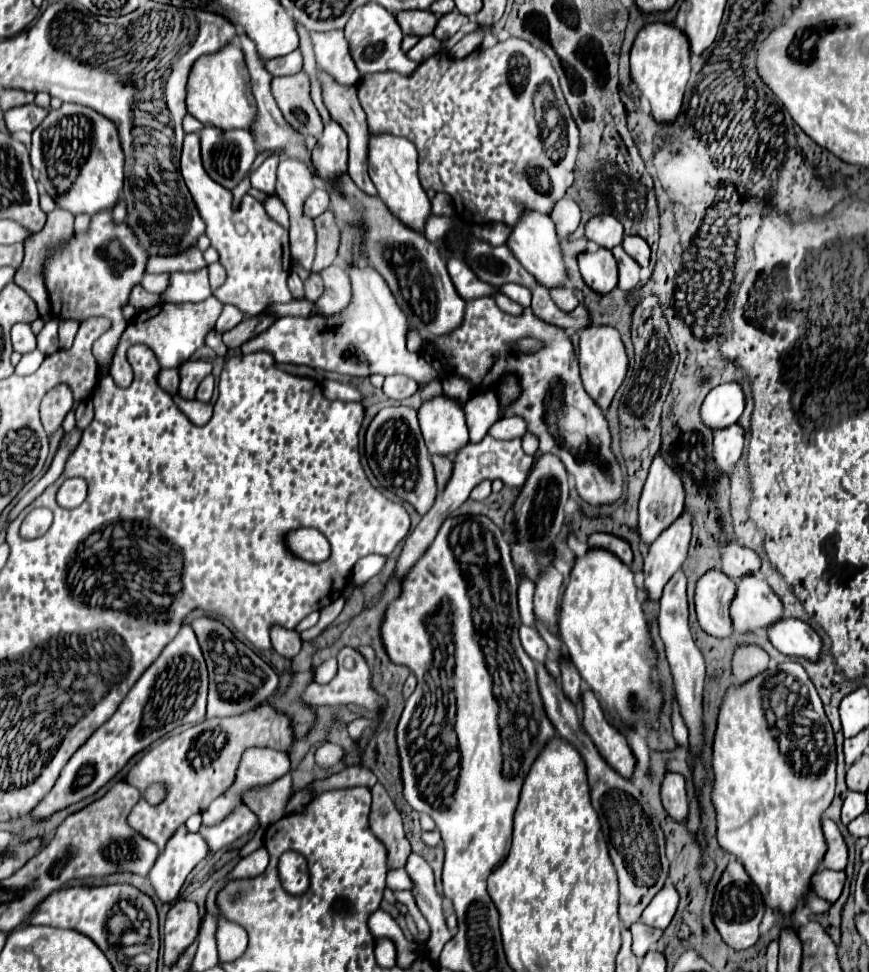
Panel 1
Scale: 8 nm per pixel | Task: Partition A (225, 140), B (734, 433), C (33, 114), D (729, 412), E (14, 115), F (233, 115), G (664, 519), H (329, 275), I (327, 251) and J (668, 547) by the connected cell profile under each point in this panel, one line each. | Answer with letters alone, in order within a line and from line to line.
A
B
C E
D
F
G
H
I
J

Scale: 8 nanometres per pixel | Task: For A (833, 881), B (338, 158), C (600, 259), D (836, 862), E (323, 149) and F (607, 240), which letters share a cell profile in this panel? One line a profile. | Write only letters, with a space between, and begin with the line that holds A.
A
B E
C
D
F

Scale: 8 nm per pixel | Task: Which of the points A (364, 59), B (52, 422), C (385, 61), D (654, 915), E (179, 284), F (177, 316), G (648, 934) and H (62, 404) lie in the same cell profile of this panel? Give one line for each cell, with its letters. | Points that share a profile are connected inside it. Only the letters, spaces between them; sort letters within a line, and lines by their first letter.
A C
B H
D
E
F
G

